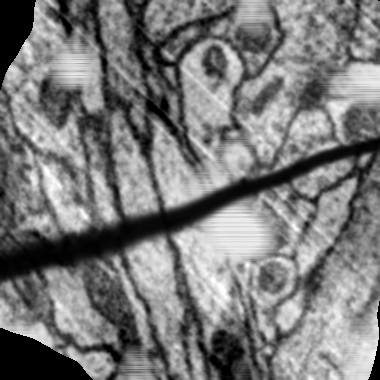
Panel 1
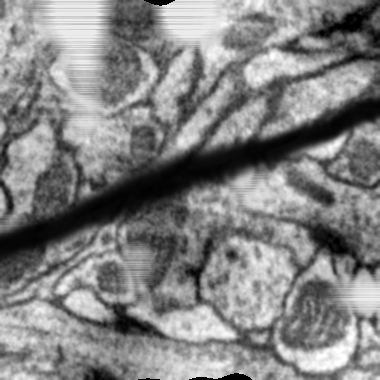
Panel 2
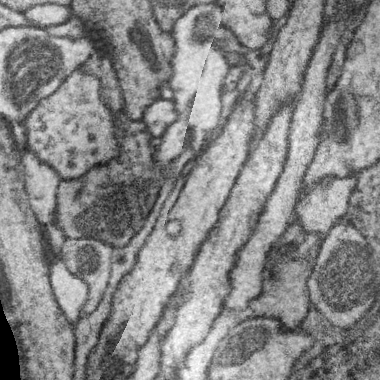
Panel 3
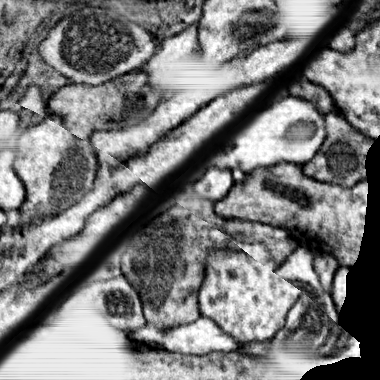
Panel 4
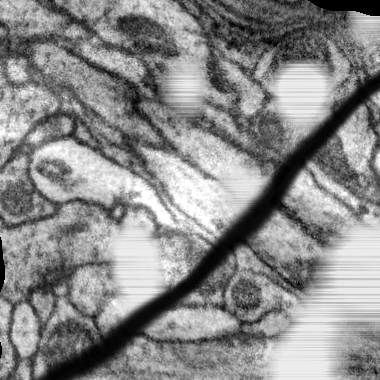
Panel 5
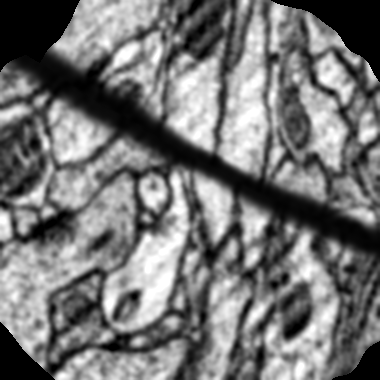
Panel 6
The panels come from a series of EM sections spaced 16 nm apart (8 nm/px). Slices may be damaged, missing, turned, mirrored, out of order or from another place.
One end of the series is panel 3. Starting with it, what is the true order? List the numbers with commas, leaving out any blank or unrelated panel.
3, 4, 2, 1, 5, 6

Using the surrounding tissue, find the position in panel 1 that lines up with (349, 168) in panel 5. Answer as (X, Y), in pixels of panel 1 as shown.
(118, 328)

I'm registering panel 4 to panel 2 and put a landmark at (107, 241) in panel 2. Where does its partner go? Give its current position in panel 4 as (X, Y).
(111, 269)

